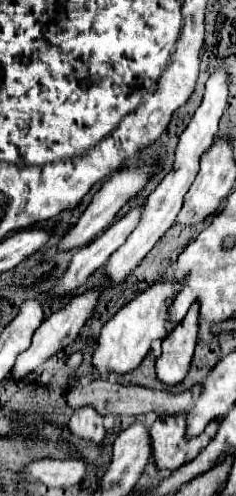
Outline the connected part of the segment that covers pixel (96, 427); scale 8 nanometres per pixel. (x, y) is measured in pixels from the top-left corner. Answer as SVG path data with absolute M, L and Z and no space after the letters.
M84 407L72 415L70 433L84 439L84 441L92 441L96 445L102 445L102 441L106 437L106 429L102 423L104 423L102 415L98 415L92 407Z

